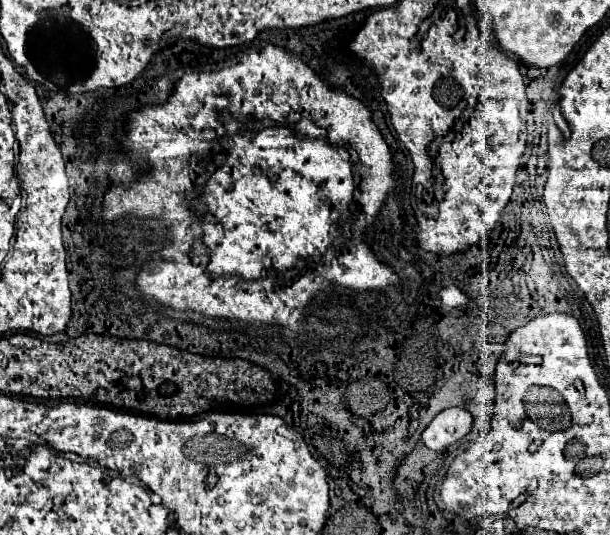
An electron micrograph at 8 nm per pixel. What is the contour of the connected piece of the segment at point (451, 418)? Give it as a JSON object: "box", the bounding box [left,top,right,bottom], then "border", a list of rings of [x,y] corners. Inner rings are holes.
{"box":[423,410,473,450],"border":[[[443,410],[423,432],[423,444],[431,450],[445,450],[461,440],[473,426],[467,410]]]}

